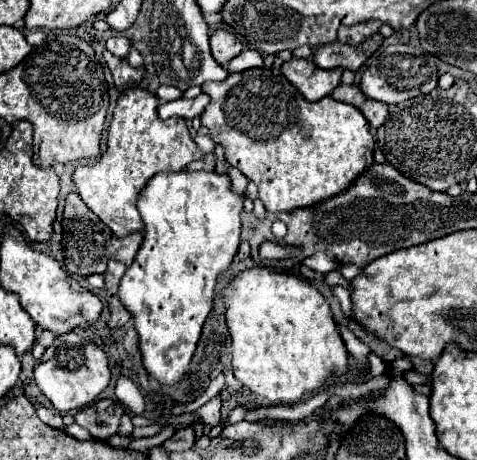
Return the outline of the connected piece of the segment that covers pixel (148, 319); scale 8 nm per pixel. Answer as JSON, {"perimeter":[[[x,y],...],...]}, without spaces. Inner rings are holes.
{"perimeter":[[[162,172],[148,180],[136,206],[144,222],[144,240],[118,296],[134,318],[148,374],[160,384],[176,384],[188,372],[202,324],[212,310],[216,280],[238,252],[244,194],[232,190],[228,174]]]}

